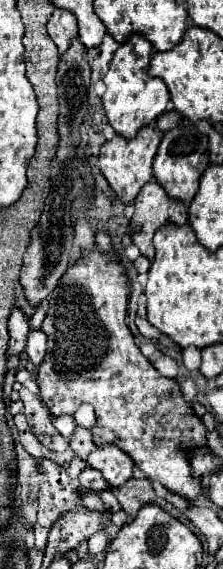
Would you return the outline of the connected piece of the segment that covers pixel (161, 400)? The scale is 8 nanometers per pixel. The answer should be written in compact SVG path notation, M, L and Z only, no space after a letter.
M95 243L91 249L85 249L71 267L67 267L55 291L49 295L49 309L43 321L43 333L49 341L47 355L37 373L41 399L55 417L67 413L73 415L79 405L91 403L97 417L93 425L93 443L97 447L101 447L103 441L113 441L135 461L145 477L149 477L151 481L159 481L169 491L191 501L199 497L201 481L193 479L191 475L187 447L205 445L207 429L203 421L193 413L191 405L183 399L177 381L159 375L159 371L149 363L147 357L143 357L143 353L135 345L133 335L129 333L129 327L125 323L129 291L131 283L127 277L127 269L121 263L121 253L115 247L103 249Z

